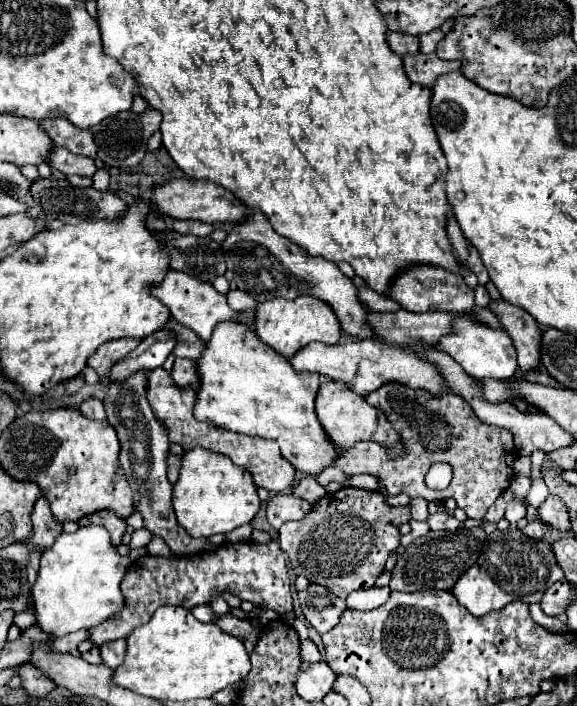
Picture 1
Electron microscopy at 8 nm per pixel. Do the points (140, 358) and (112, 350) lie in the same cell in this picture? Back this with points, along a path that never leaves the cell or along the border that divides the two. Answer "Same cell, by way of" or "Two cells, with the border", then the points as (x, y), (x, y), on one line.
Two cells, with the border (107, 381), (112, 366), (127, 357), (131, 351), (134, 351), (142, 340)

